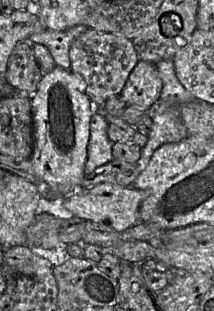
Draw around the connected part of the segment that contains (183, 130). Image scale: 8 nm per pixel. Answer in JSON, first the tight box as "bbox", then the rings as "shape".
{"bbox":[136,59,195,173],"shape":[[[164,59],[155,64],[163,82],[160,98],[152,106],[153,125],[146,145],[141,149],[141,157],[136,162],[141,173],[154,152],[165,143],[177,143],[188,136],[188,130],[182,121],[180,108],[195,101],[177,78],[172,59]]]}

